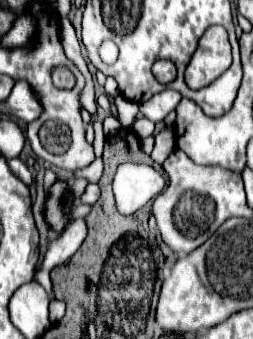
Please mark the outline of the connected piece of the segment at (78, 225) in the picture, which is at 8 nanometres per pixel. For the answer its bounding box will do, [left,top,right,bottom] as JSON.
[35,215,87,301]

